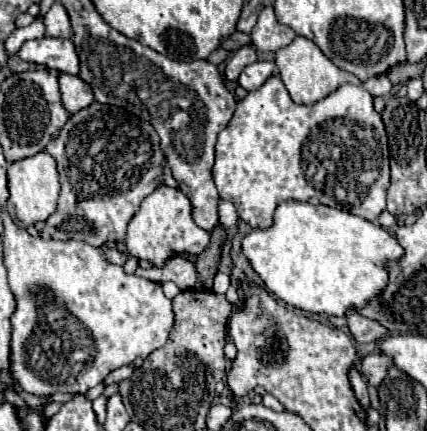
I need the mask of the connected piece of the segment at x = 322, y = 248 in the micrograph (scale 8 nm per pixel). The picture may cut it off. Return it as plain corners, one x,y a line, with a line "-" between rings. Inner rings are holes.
289,200
277,206
275,222
271,228
253,230
245,236
243,254
265,282
265,288
283,302
313,314
345,316
349,310
365,306
367,302
371,302
371,298
377,298
387,288
387,262
403,258
403,248
393,234
355,214
323,204
313,206
309,202

